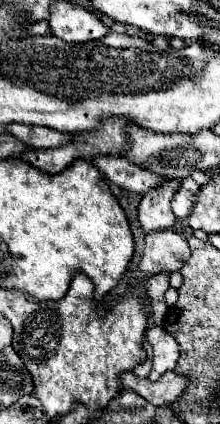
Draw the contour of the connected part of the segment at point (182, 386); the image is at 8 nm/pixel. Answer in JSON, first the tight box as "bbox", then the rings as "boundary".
{"bbox":[121,371,187,407],"boundary":[[[127,371],[125,375],[121,373],[121,385],[129,391],[135,391],[151,405],[165,407],[175,403],[183,395],[183,391],[187,389],[187,377],[177,375],[175,371],[167,371],[157,381],[149,381],[149,379],[139,379],[131,371]]]}

